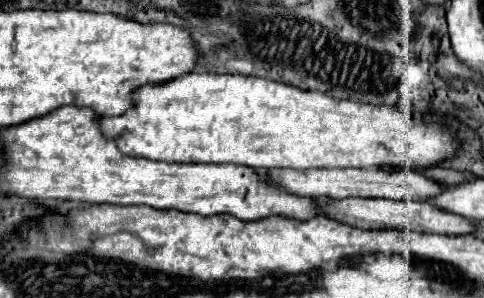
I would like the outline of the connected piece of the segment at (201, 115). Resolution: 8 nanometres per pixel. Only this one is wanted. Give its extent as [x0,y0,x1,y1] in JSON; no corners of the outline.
[96,72,456,170]

